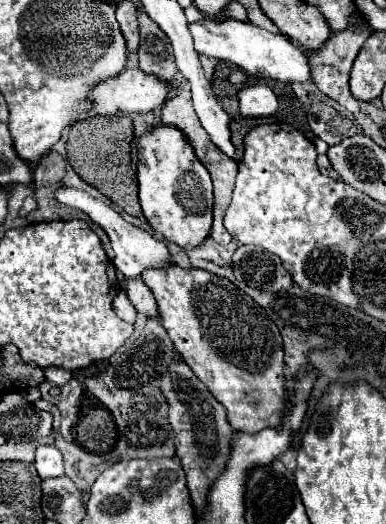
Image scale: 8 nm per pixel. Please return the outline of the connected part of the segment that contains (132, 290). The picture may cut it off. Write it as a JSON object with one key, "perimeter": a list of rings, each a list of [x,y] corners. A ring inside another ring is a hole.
{"perimeter":[[[126,280],[124,286],[122,286],[122,292],[128,296],[130,304],[146,314],[148,318],[156,318],[158,316],[158,308],[156,308],[156,300],[154,300],[154,294],[150,292],[150,288],[144,284],[144,282],[138,282],[138,280]]]}

